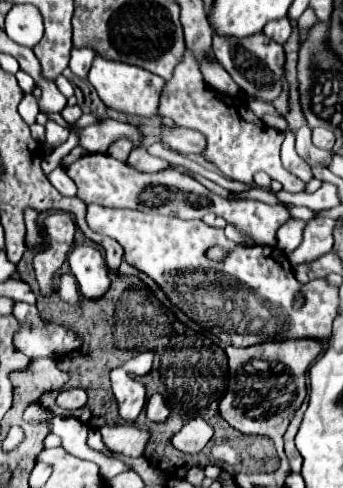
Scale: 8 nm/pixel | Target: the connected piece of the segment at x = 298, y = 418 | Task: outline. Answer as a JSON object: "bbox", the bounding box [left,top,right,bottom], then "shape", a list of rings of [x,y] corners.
{"bbox":[284,406,304,472],"shape":[[[304,406],[296,412],[296,416],[292,418],[292,422],[290,422],[290,426],[288,426],[284,435],[284,449],[293,472],[300,472],[302,467],[302,456],[294,446],[294,436],[298,432],[300,422],[302,422],[302,412],[304,412]]]}

